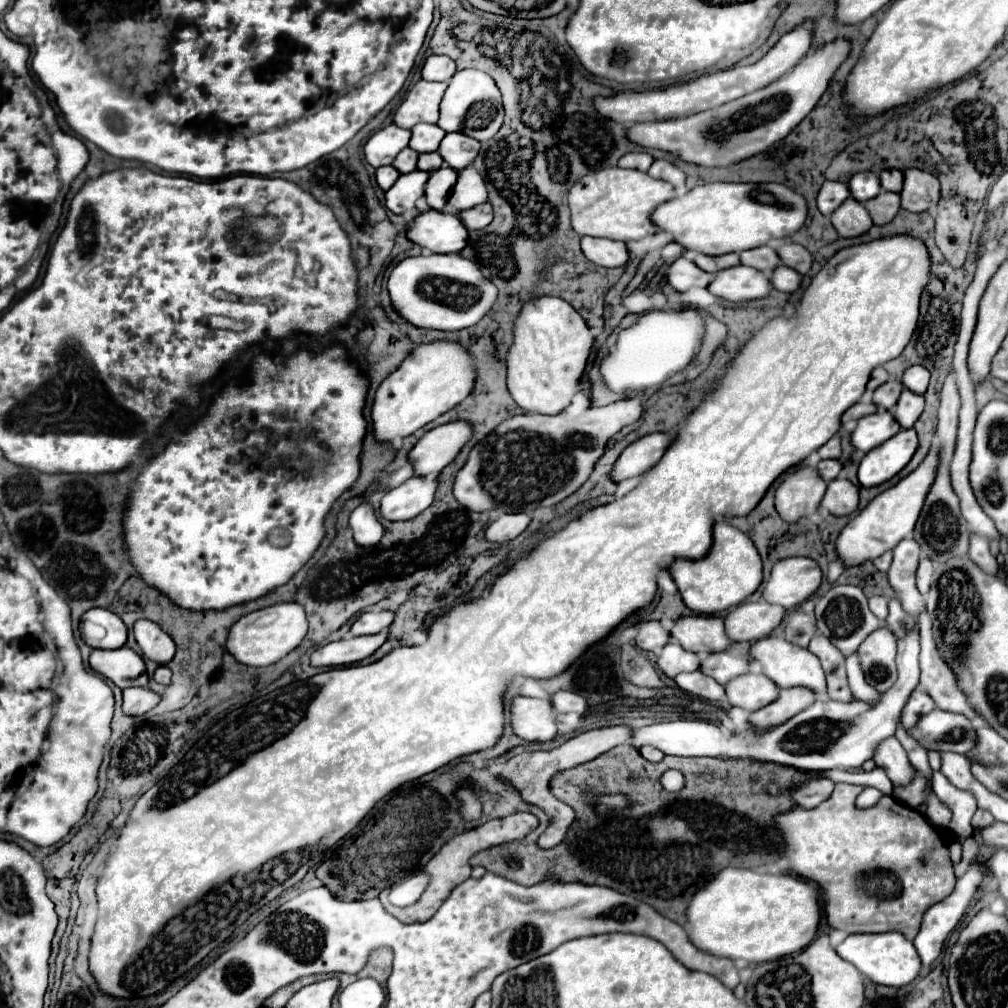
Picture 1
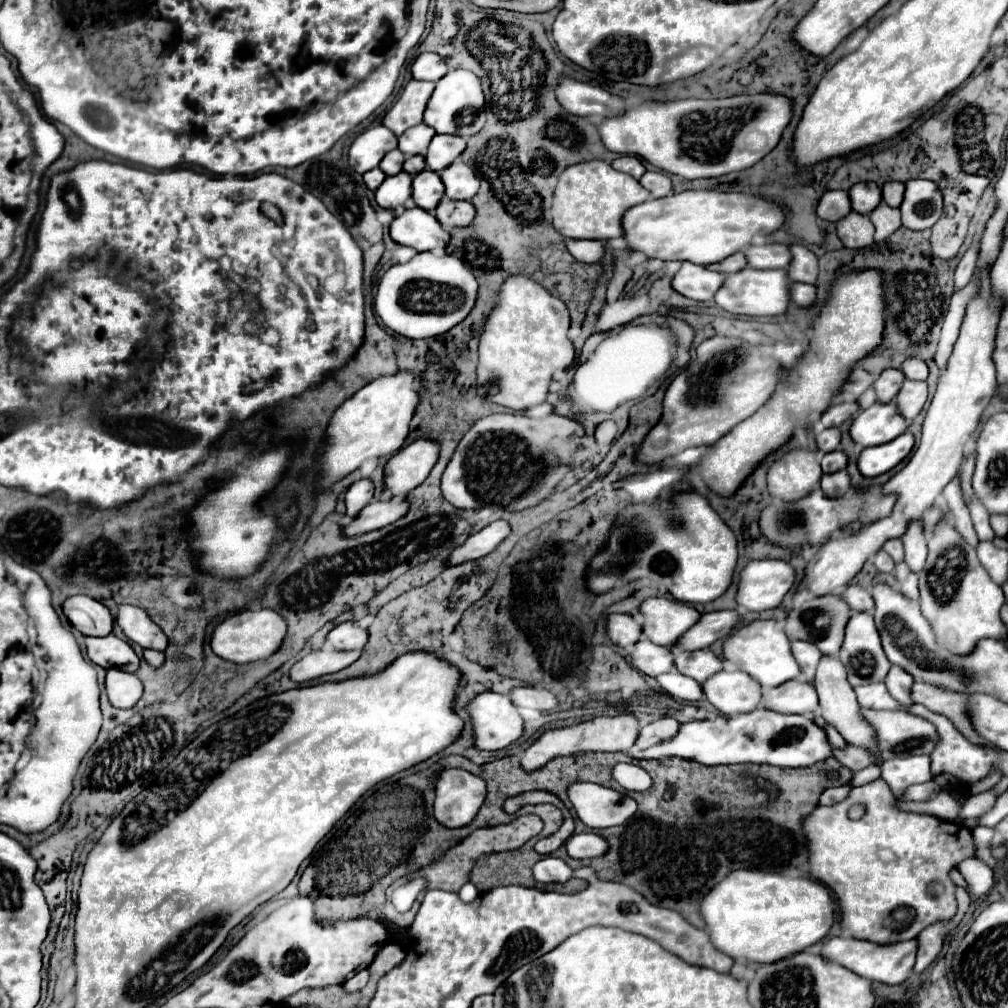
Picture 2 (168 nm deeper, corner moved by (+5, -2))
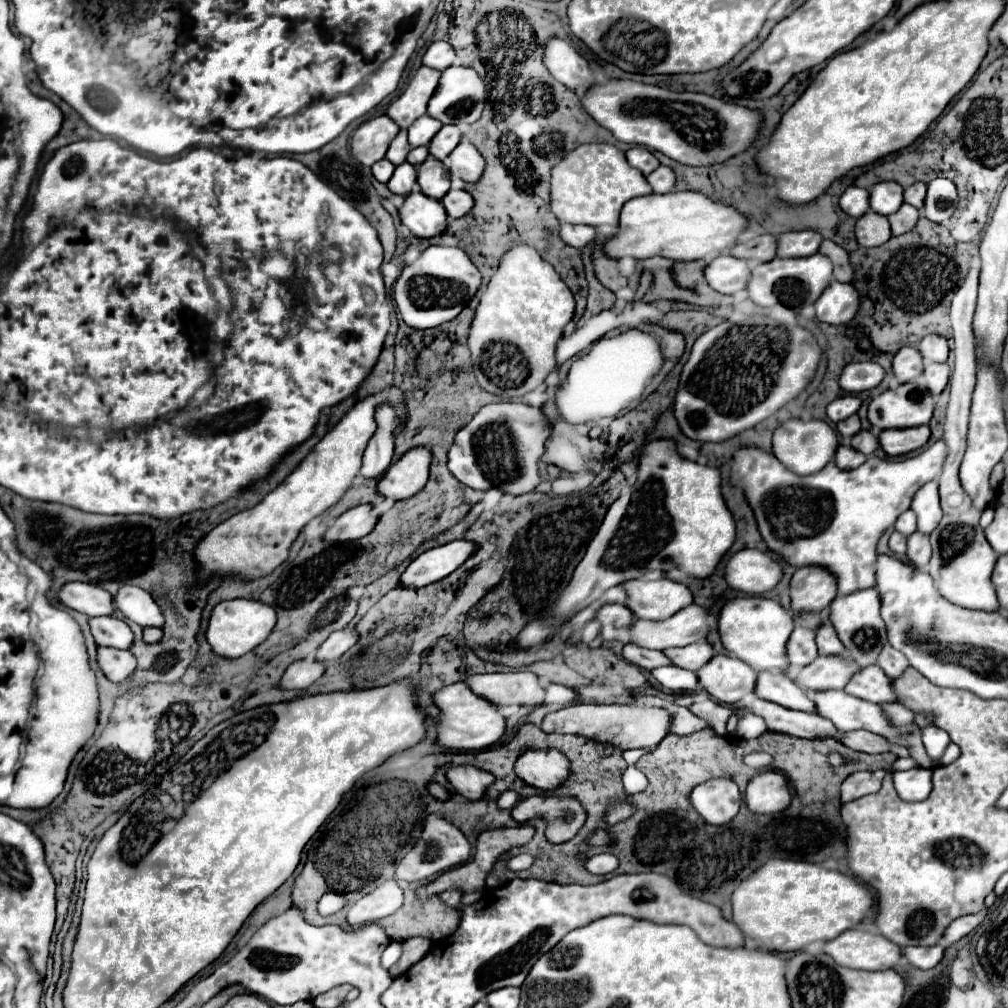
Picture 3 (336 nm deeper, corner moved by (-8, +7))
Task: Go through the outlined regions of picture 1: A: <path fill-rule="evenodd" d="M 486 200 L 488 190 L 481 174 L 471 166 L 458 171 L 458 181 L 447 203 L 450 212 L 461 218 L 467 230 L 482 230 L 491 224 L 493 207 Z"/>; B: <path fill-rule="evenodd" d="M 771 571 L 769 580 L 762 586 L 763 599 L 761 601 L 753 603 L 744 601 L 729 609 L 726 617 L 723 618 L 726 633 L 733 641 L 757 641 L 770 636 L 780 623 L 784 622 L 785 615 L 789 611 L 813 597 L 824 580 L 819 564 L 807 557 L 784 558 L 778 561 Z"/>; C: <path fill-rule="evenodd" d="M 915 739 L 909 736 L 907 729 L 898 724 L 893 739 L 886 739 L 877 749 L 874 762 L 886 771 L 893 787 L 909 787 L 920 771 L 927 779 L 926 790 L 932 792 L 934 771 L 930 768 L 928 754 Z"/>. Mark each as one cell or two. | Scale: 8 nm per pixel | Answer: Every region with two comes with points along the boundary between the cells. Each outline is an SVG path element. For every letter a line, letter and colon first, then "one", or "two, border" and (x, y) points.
A: two, border (485, 203), (479, 203), (456, 214)
B: two, border (762, 599), (770, 603), (782, 605), (788, 611)
C: two, border (894, 736), (905, 750), (907, 759), (917, 771)

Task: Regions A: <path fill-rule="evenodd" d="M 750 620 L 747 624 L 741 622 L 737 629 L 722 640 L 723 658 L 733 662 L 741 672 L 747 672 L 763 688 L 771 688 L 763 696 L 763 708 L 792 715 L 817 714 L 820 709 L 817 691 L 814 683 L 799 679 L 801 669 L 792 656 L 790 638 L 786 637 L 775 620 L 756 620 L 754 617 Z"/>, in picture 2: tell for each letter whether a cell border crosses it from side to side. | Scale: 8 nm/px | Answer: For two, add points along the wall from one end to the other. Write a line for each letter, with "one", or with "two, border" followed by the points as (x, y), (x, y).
A: two, border (798, 678), (787, 680), (771, 688)

